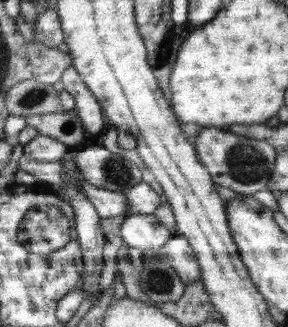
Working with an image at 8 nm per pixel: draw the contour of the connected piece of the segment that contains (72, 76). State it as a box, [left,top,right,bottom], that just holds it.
[61,65,106,135]

